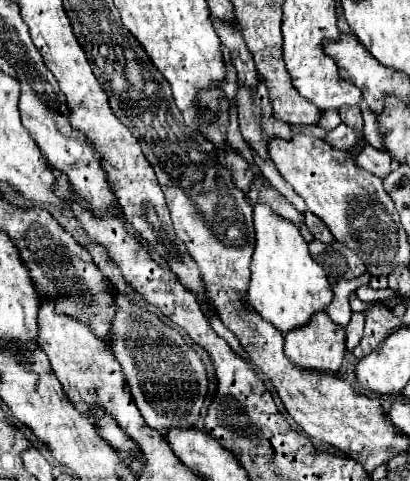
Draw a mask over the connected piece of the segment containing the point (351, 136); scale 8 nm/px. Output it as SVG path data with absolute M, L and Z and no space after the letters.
M340 124L338 128L330 130L326 136L326 142L330 142L334 148L342 148L342 150L350 150L354 148L354 144L358 144L358 140L362 140L362 144L366 144L364 136L358 136L358 132L354 132L354 128L346 128L346 124Z

